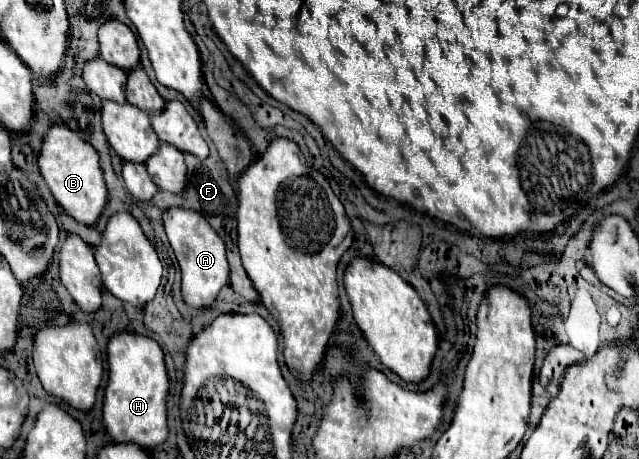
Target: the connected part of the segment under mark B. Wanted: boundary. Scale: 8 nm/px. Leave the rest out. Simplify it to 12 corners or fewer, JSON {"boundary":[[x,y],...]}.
{"boundary":[[52,125],[38,167],[54,199],[88,227],[108,191],[96,149]]}

